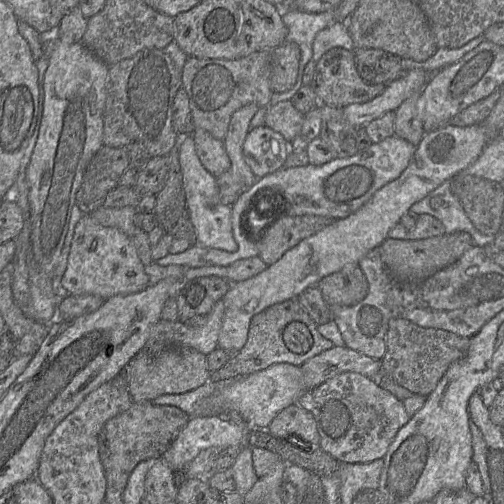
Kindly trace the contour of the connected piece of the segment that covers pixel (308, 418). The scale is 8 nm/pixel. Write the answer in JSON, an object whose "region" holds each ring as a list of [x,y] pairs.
{"region":[[[296,403],[274,417],[267,434],[272,438],[288,440],[304,449],[320,449],[320,435],[314,416]]]}

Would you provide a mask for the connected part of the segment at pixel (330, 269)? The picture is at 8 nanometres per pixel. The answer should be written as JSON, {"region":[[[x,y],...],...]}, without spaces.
{"region":[[[447,123],[425,133],[402,174],[376,191],[360,209],[346,218],[332,221],[322,230],[303,239],[259,274],[230,283],[222,298],[224,317],[217,347],[229,354],[238,352],[247,340],[251,320],[256,314],[274,304],[297,299],[303,291],[316,286],[322,278],[347,266],[357,265],[368,252],[388,238],[389,231],[413,204],[473,164],[489,142],[481,124],[458,127]]]}

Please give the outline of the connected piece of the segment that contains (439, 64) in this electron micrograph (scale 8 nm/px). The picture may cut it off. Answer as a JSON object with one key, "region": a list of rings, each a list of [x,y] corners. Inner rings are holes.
{"region":[[[481,35],[472,39],[460,48],[439,48],[432,57],[423,62],[417,62],[412,59],[402,58],[403,66],[407,71],[411,69],[423,69],[428,73],[435,73],[449,65],[458,62],[467,53],[471,52],[485,41],[487,41],[486,38]]]}

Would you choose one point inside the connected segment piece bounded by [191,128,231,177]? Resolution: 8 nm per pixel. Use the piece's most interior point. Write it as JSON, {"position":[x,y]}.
{"position":[211,151]}

